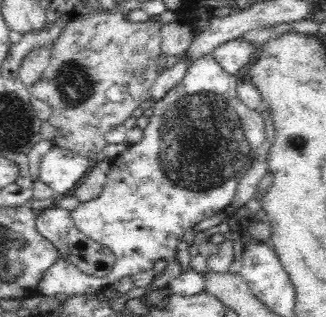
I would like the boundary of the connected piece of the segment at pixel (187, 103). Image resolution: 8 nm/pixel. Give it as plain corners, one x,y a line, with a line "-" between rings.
185,52
181,55
188,61
188,72
182,82
154,102
152,115
143,129
141,140
110,160
106,182
98,198
82,202
71,211
73,223
80,233
112,249
115,254
112,270
106,276
90,276
67,260
58,258
38,283
37,293
42,296
66,294
68,297
94,294
98,290
111,287
113,282
123,276
132,276
137,272
150,274
157,260
166,260
168,265
163,272
155,275
150,288
167,290
169,282
184,272
176,259
176,246
182,241
184,232
217,212
224,212
224,208
236,196
238,181
258,158
258,152
267,138
264,119
260,113
249,109
238,98
237,86
240,80
236,75
222,70
211,54
212,52
198,60
189,60

